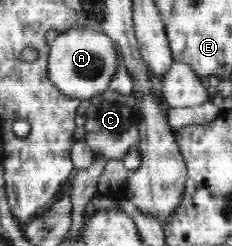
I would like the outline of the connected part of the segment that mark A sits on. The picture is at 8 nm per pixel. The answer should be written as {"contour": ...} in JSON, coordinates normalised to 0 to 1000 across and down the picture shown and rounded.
{"contour":[[[353,106],[263,130],[216,179],[203,240],[216,325],[276,386],[384,402],[474,354],[478,321],[513,297],[526,240],[504,175],[478,146]]]}

